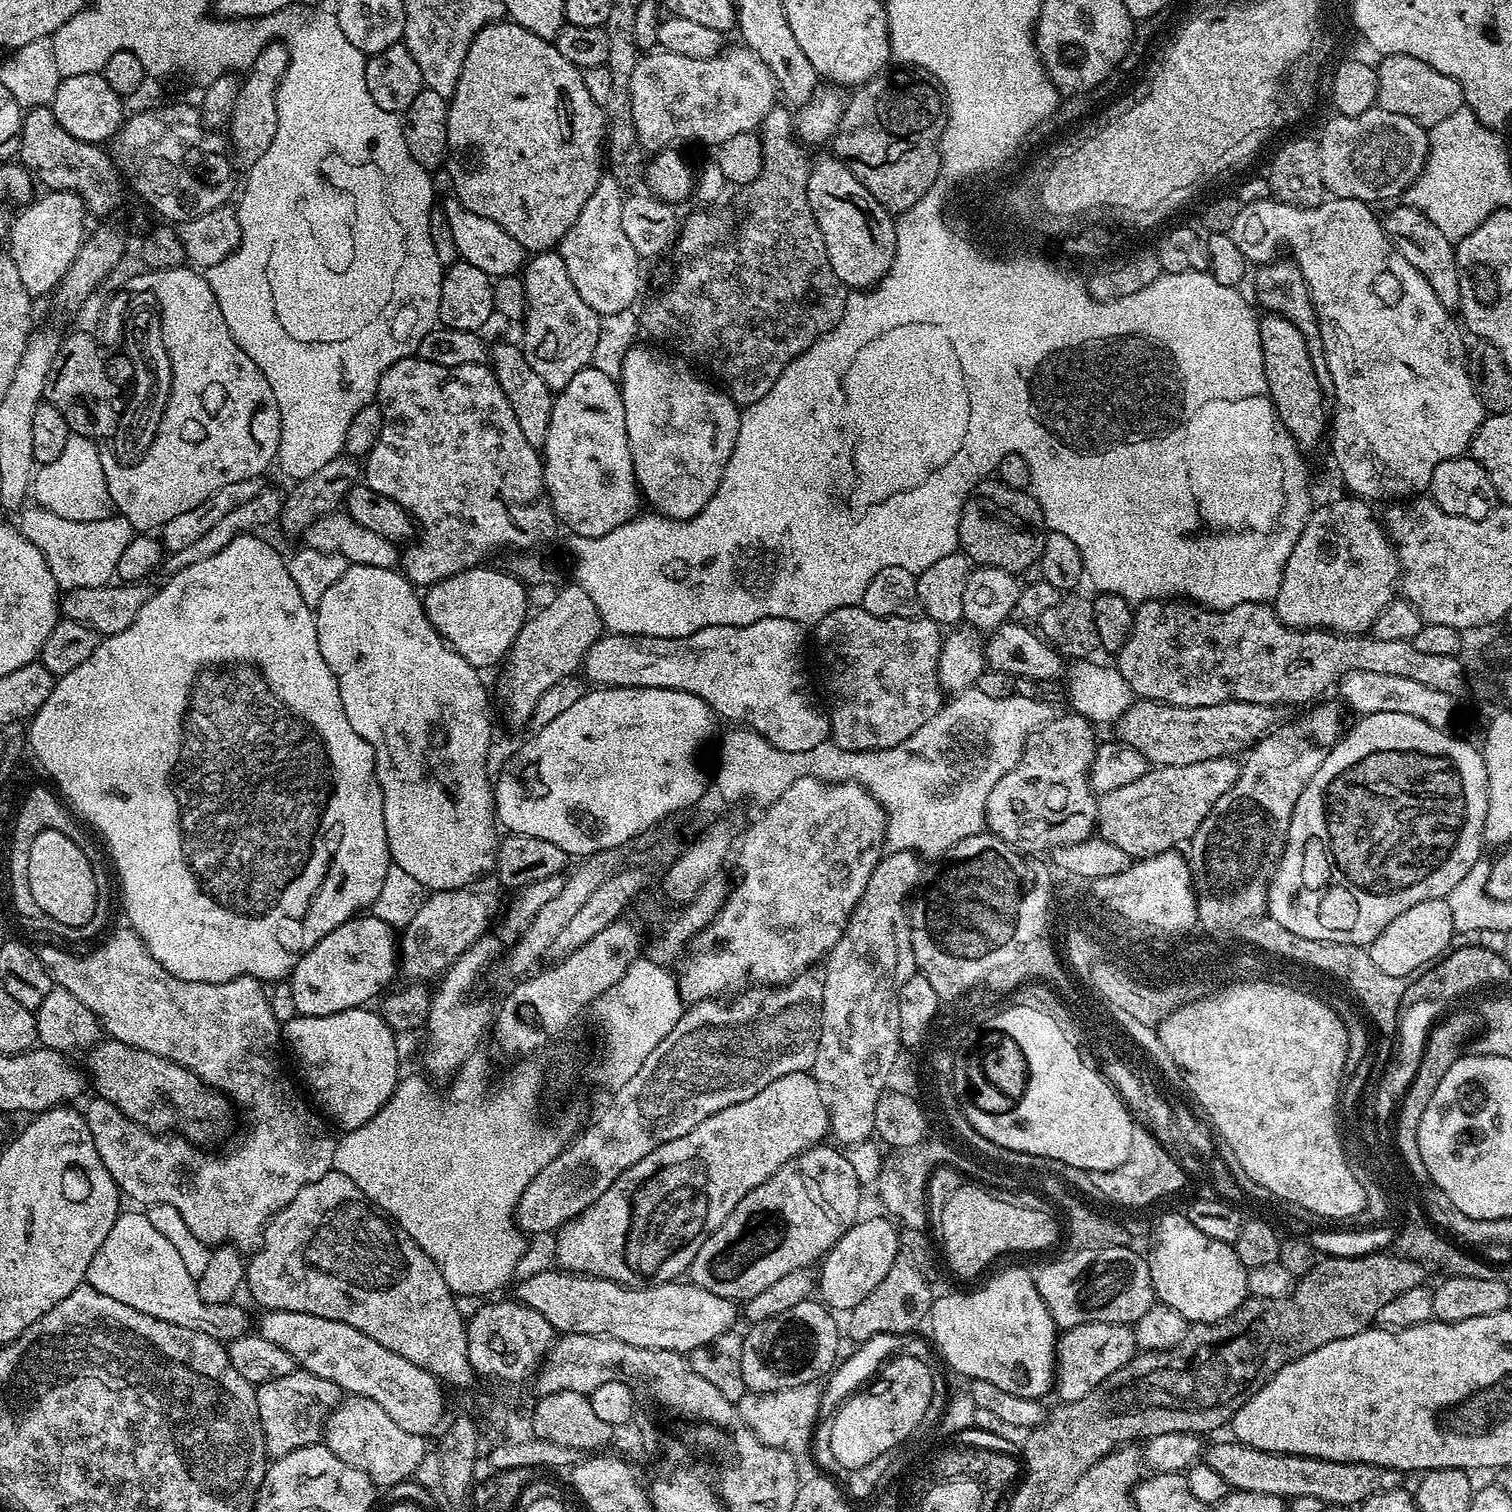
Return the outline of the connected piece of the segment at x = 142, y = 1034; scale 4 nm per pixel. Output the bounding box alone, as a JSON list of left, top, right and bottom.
[38,927,337,1250]

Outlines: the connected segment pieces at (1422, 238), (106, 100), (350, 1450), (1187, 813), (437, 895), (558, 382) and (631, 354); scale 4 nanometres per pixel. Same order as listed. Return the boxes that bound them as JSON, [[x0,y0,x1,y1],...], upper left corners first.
[[1382,206,1460,310],[50,70,126,145],[322,1395,426,1490],[1097,757,1240,859],[402,887,501,982],[522,251,601,390],[618,342,741,520]]

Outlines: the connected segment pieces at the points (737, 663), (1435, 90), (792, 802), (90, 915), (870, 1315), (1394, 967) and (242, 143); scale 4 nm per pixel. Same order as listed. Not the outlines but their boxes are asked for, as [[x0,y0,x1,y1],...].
[[582,618,830,752],[1375,54,1465,130],[678,776,888,1005],[26,829,98,928],[846,1264,934,1344],[1367,899,1454,978],[230,42,288,169]]

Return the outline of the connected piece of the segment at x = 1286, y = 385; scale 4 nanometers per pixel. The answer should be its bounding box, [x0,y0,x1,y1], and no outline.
[1258,314,1326,450]

